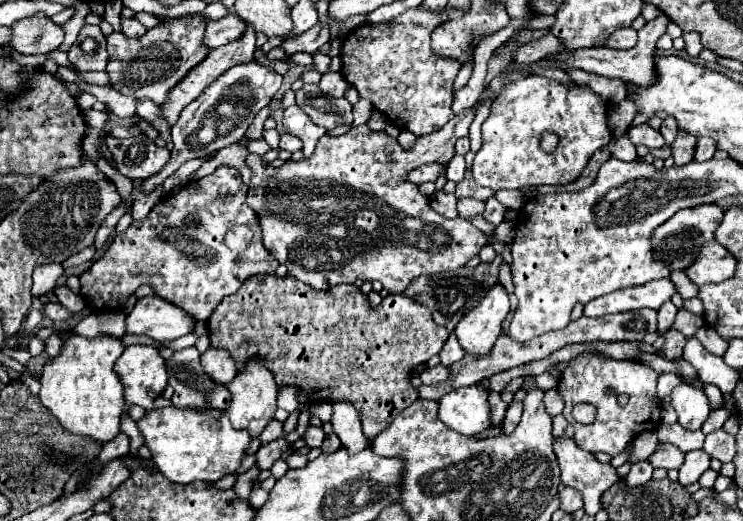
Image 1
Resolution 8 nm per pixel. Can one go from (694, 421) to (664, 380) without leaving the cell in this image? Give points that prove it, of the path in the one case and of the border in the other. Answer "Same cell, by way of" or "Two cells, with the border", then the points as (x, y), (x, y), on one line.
Two cells, with the border (669, 402), (669, 395), (671, 394), (671, 389), (673, 389), (673, 387), (676, 387), (678, 384), (681, 384), (684, 381)

